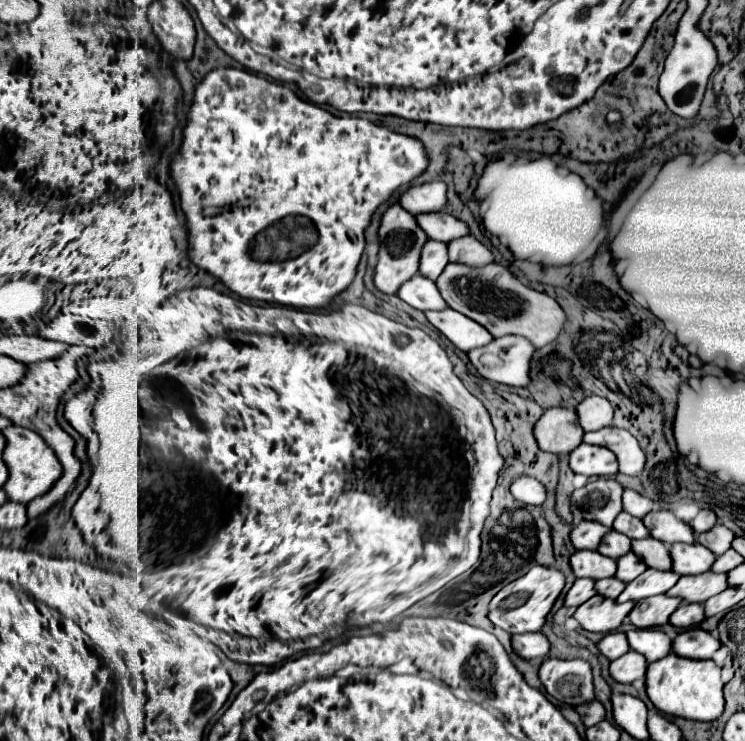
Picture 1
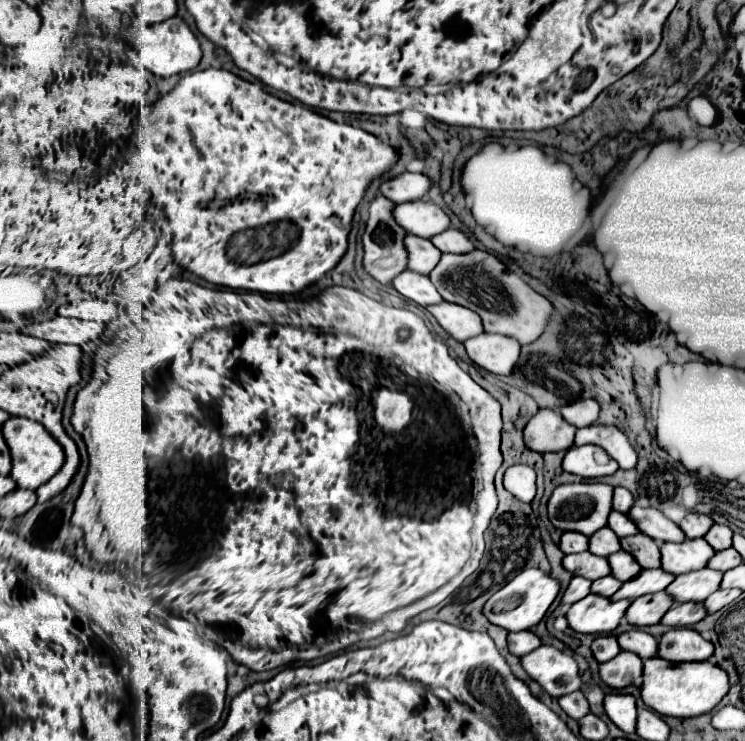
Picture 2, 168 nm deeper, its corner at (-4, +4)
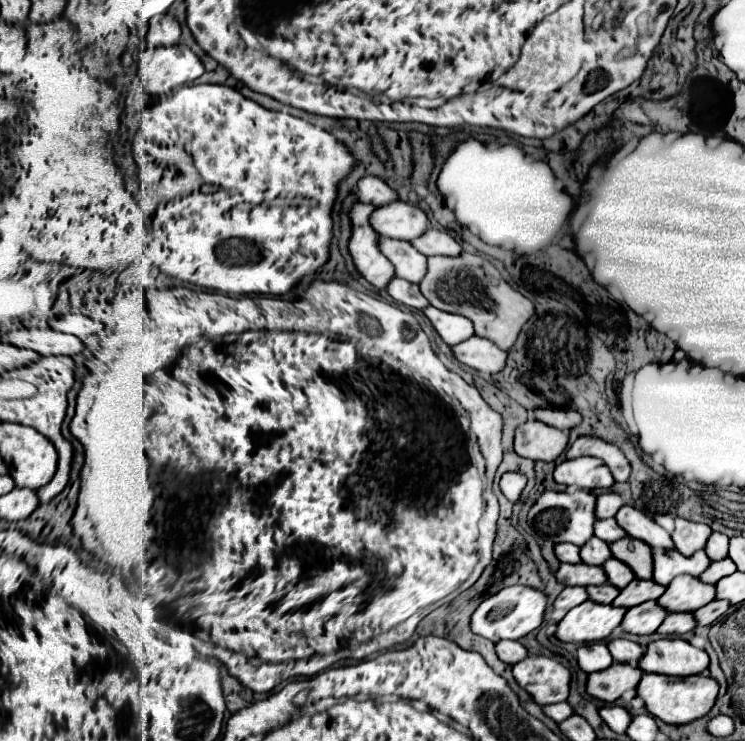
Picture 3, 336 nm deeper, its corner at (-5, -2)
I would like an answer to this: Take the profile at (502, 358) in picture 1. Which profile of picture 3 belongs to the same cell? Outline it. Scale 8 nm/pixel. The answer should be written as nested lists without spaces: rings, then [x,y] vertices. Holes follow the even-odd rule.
[[[471,336],[469,340],[453,346],[453,354],[465,366],[487,374],[499,374],[507,362],[507,352],[481,336]]]

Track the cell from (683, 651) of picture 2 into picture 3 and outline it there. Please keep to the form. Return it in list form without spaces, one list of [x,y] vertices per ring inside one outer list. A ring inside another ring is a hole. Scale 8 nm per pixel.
[[[661,638],[647,646],[639,668],[643,672],[667,674],[667,676],[693,676],[701,674],[709,666],[705,650],[691,646],[681,638]]]

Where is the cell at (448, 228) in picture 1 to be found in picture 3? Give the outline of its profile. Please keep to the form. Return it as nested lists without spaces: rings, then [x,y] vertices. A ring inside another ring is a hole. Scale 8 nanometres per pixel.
[[[393,202],[381,208],[375,208],[371,214],[371,226],[387,238],[395,240],[413,240],[425,234],[429,228],[427,214],[407,202]]]

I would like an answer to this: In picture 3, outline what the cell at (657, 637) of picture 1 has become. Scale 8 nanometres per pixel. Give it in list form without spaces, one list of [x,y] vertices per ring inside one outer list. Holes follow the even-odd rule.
[[[611,640],[611,642],[607,642],[607,648],[615,662],[637,664],[643,658],[643,646],[631,642],[631,640]]]

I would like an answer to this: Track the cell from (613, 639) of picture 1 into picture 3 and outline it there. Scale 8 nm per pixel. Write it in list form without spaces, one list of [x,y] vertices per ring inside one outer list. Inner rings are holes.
[[[593,642],[593,644],[585,644],[577,650],[577,662],[589,674],[589,672],[599,672],[599,670],[609,668],[613,664],[613,658],[611,658],[605,642]]]

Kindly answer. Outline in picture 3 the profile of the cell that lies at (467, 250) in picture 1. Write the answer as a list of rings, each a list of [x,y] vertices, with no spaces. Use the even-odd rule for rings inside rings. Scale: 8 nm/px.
[[[427,230],[423,236],[411,240],[411,244],[425,256],[457,256],[461,254],[461,244],[445,230]]]

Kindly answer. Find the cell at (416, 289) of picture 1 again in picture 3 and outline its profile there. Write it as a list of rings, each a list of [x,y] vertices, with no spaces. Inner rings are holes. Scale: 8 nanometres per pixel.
[[[393,278],[393,280],[389,282],[389,286],[387,286],[387,292],[389,292],[389,296],[391,296],[395,302],[399,302],[399,304],[403,304],[403,306],[407,306],[407,308],[423,310],[423,308],[429,306],[427,298],[425,298],[425,296],[421,294],[421,290],[419,290],[419,284],[407,282],[407,280],[403,280],[403,278]]]

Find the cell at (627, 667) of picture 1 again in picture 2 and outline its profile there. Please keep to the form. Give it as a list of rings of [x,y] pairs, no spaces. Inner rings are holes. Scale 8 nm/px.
[[[620,652],[616,658],[600,664],[600,678],[610,688],[626,688],[642,676],[642,660],[632,652]]]

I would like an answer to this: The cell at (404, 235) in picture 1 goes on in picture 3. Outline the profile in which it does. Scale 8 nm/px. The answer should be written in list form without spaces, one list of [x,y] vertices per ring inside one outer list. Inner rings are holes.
[[[363,202],[353,206],[353,236],[349,240],[349,252],[361,276],[365,276],[365,280],[375,288],[385,288],[395,274],[389,258],[385,258],[381,250],[377,250],[379,234],[373,230],[373,226],[369,226],[369,214],[373,214],[373,208],[373,204]]]

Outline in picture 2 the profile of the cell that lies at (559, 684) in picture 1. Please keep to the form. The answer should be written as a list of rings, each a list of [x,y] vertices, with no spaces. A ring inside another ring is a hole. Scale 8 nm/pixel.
[[[540,646],[520,660],[526,674],[536,680],[552,698],[560,698],[580,688],[574,658],[556,650],[554,646]]]

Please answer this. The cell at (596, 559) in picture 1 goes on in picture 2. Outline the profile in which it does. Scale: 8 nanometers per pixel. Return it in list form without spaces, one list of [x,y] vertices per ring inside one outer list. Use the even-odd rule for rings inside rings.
[[[590,552],[582,554],[568,554],[562,560],[562,566],[572,574],[572,576],[582,576],[588,580],[604,578],[610,574],[610,564],[602,556],[592,556]]]

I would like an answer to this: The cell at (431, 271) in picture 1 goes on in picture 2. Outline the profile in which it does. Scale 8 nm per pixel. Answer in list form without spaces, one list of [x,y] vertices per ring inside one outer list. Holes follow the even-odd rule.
[[[412,234],[404,236],[404,248],[408,252],[408,270],[420,274],[432,272],[436,260],[440,260],[442,256],[442,252],[434,244],[430,244],[430,240]]]

